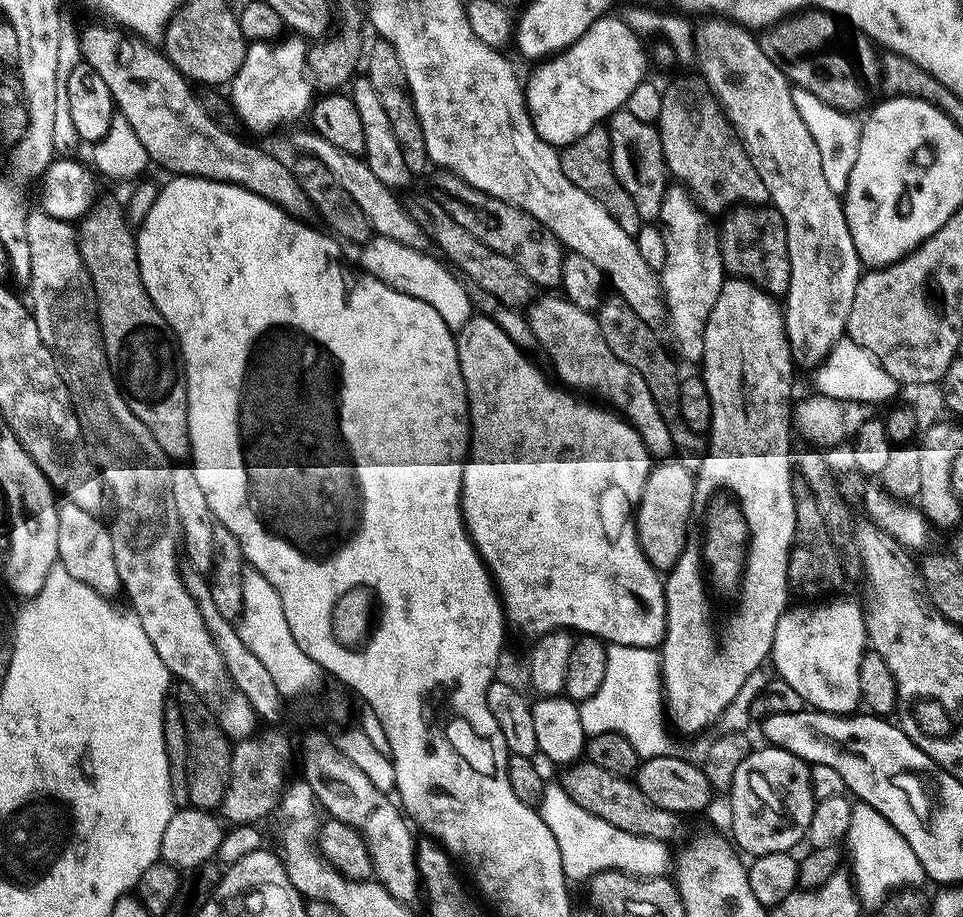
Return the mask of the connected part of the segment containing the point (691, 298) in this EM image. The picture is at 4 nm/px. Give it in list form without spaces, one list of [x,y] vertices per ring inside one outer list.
[[[668,194],[662,202],[658,221],[666,242],[666,262],[658,272],[660,291],[664,293],[666,328],[672,331],[672,340],[676,343],[674,352],[681,361],[703,361],[706,322],[726,279],[717,229],[708,218],[700,224],[700,215],[701,210],[691,196]]]

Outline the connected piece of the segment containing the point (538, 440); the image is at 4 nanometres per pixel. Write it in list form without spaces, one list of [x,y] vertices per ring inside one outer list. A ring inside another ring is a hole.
[[[472,315],[466,322],[464,329],[456,336],[456,349],[458,350],[458,362],[460,363],[460,369],[462,370],[462,378],[464,379],[464,385],[466,386],[466,394],[468,395],[468,423],[470,425],[470,447],[468,450],[468,458],[464,461],[462,490],[460,491],[460,508],[464,512],[464,526],[468,529],[468,534],[472,537],[472,542],[475,544],[477,552],[479,552],[481,558],[484,559],[485,564],[488,565],[488,571],[491,572],[493,581],[499,591],[506,613],[507,623],[511,625],[511,627],[513,624],[514,627],[521,628],[526,635],[532,636],[531,638],[542,637],[556,629],[567,629],[576,634],[597,636],[598,639],[605,642],[638,642],[641,648],[659,649],[664,640],[664,632],[668,629],[668,594],[665,585],[662,583],[661,573],[646,558],[646,554],[640,545],[640,540],[636,536],[636,505],[640,503],[640,499],[644,493],[644,487],[648,481],[648,476],[651,474],[654,467],[653,457],[650,455],[648,447],[642,442],[638,430],[634,430],[634,426],[631,422],[611,407],[605,406],[603,403],[600,403],[601,405],[591,404],[590,401],[583,400],[583,398],[580,397],[583,395],[577,394],[575,391],[561,386],[555,379],[552,379],[553,381],[548,380],[547,374],[528,357],[531,355],[529,355],[525,349],[519,348],[510,338],[510,334],[506,334],[506,330],[502,330],[502,326],[498,326],[498,322],[492,320],[491,315]]]

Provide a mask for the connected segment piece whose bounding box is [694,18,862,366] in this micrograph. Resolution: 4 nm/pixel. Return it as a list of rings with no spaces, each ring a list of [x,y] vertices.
[[[704,18],[701,20],[704,21],[700,25],[697,23],[694,28],[694,64],[700,67],[698,69],[699,75],[708,83],[712,93],[716,95],[716,100],[720,103],[720,109],[728,115],[728,121],[731,122],[733,128],[736,129],[737,136],[744,143],[744,149],[748,152],[748,157],[754,162],[762,182],[766,182],[766,190],[768,191],[771,207],[778,209],[786,222],[786,242],[790,250],[790,286],[788,287],[788,295],[783,297],[782,300],[782,326],[788,335],[788,347],[795,361],[797,358],[802,364],[815,366],[828,357],[830,350],[847,333],[850,306],[854,306],[854,290],[858,286],[862,275],[862,265],[858,258],[858,250],[854,250],[854,238],[850,238],[850,226],[846,226],[844,205],[838,193],[830,190],[826,177],[822,175],[822,158],[818,155],[818,146],[815,144],[814,138],[810,138],[810,130],[806,130],[806,122],[802,122],[802,118],[798,114],[798,106],[794,106],[794,98],[792,97],[793,85],[784,77],[784,72],[774,62],[770,62],[770,58],[766,58],[766,54],[762,54],[762,46],[759,39],[743,24],[736,24],[732,20],[723,18]]]

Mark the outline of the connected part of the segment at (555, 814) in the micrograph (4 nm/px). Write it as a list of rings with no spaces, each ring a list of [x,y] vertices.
[[[558,782],[545,785],[543,798],[538,805],[540,817],[550,827],[554,840],[562,854],[562,868],[569,881],[587,881],[597,872],[615,871],[648,879],[650,877],[664,878],[672,870],[673,853],[665,841],[642,838],[641,835],[627,833],[610,822],[605,822],[590,811],[582,809],[574,802]]]

